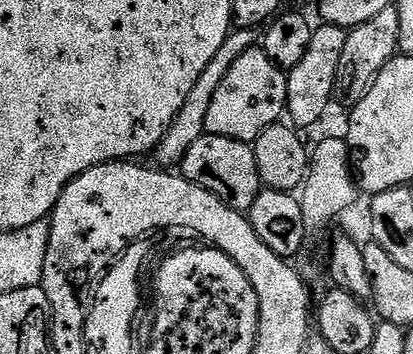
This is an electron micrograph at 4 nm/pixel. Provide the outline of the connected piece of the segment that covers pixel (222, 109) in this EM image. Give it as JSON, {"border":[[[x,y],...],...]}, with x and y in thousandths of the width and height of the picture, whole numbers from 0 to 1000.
{"border":[[[634,138],[591,147],[591,158],[552,192],[552,215],[533,226],[533,249],[523,249],[523,271],[513,271],[499,331],[499,376],[615,404],[639,362],[666,353],[680,336],[673,331],[692,322],[695,218],[695,201],[680,198]]]}

